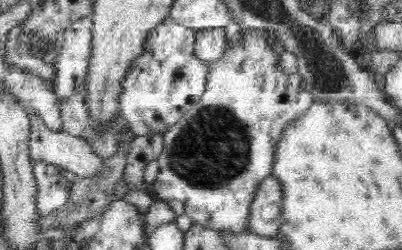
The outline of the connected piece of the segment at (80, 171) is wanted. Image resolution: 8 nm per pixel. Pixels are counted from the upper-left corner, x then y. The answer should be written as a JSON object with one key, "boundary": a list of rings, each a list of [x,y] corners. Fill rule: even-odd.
{"boundary":[[[24,106],[29,115],[31,123],[31,139],[29,140],[29,155],[31,163],[47,162],[52,166],[58,166],[60,170],[64,168],[66,172],[74,172],[77,180],[93,177],[102,172],[104,159],[94,152],[93,145],[85,137],[73,137],[64,132],[53,132],[46,128],[40,115],[31,106]]]}

